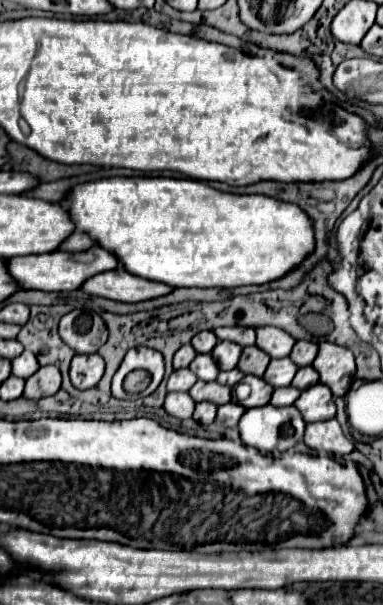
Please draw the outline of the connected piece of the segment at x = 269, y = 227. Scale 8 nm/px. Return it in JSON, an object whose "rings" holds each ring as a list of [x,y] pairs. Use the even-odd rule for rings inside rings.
{"rings":[[[147,176],[97,180],[75,186],[73,192],[69,192],[69,202],[69,214],[77,230],[87,232],[97,246],[113,252],[127,272],[173,288],[237,288],[267,284],[283,278],[315,250],[313,222],[309,222],[309,216],[299,206],[263,194],[227,194],[197,180]]]}

